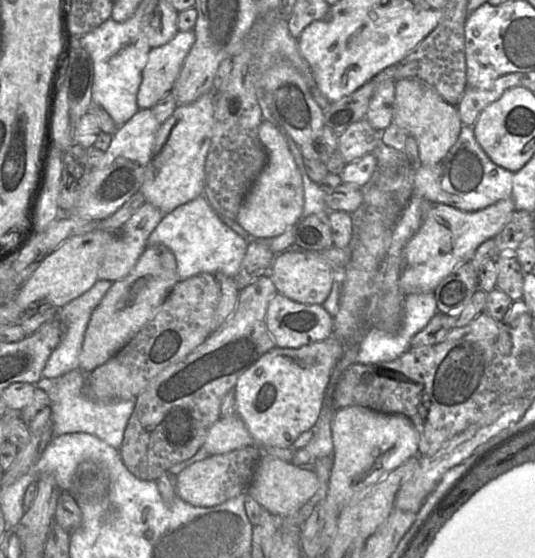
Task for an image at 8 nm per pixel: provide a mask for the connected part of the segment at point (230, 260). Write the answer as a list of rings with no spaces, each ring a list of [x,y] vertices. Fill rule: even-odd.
[[[202,194],[165,215],[150,234],[147,246],[163,244],[173,252],[177,261],[180,281],[199,273],[223,273],[226,276],[234,277],[240,269],[250,242],[259,239],[260,242],[266,243],[275,254],[279,254],[291,246],[296,246],[296,229],[297,223],[289,226],[276,237],[256,238],[251,235],[245,240],[221,220]]]

